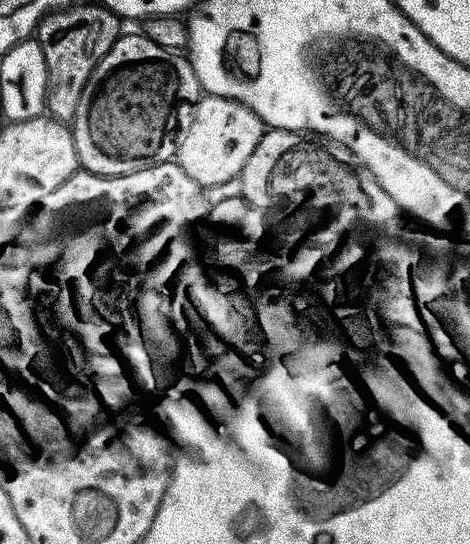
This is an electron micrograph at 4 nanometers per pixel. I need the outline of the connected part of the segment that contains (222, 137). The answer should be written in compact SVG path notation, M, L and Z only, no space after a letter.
M205 94L203 98L195 104L196 112L192 115L192 120L188 123L188 128L183 128L178 139L178 146L174 156L175 162L186 172L195 183L199 183L205 189L216 187L219 183L228 183L237 178L240 170L250 161L250 153L258 145L258 141L264 136L266 125L258 118L246 105L242 105L237 99L227 99L221 95Z

